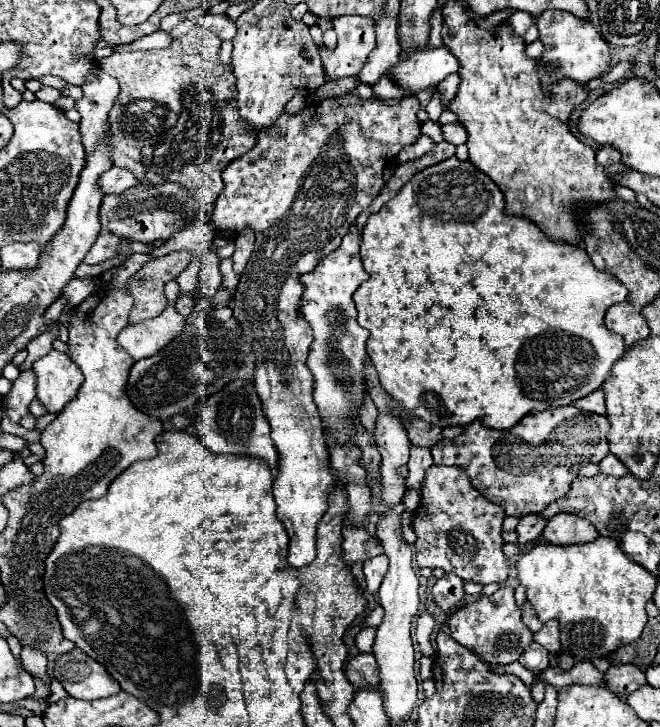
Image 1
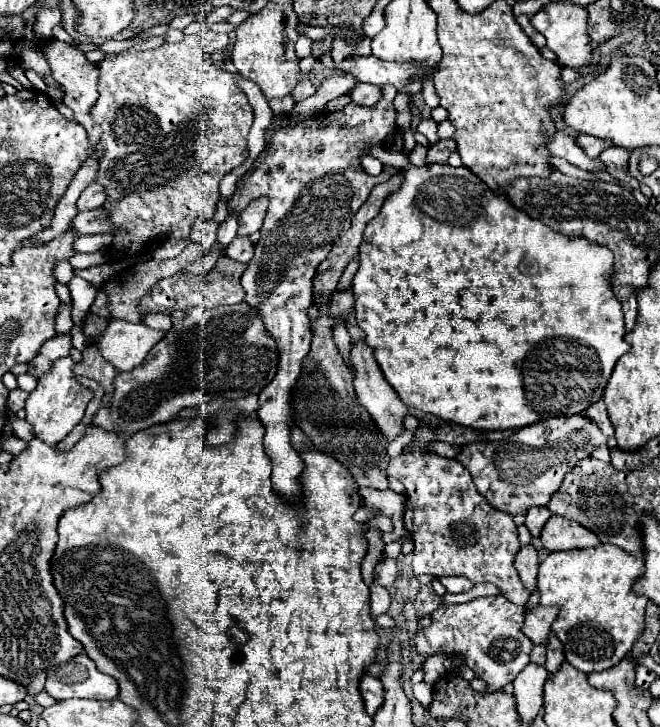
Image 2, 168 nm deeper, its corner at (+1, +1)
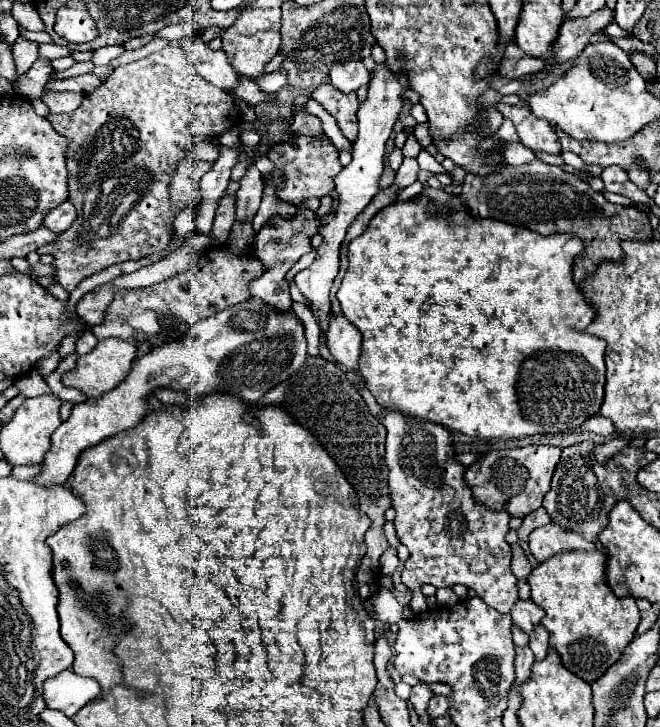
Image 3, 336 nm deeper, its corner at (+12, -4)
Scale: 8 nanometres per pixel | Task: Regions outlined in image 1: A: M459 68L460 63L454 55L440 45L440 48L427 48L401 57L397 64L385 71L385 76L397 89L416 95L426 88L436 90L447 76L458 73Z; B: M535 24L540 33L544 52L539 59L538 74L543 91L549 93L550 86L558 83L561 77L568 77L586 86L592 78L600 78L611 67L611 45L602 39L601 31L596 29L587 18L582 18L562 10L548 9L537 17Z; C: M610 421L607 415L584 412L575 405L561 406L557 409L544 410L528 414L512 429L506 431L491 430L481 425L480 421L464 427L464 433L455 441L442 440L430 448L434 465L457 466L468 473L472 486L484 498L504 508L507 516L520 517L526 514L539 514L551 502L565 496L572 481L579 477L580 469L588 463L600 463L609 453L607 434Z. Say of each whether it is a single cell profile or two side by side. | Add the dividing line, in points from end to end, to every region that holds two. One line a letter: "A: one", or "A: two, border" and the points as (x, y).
A: one
B: one
C: one

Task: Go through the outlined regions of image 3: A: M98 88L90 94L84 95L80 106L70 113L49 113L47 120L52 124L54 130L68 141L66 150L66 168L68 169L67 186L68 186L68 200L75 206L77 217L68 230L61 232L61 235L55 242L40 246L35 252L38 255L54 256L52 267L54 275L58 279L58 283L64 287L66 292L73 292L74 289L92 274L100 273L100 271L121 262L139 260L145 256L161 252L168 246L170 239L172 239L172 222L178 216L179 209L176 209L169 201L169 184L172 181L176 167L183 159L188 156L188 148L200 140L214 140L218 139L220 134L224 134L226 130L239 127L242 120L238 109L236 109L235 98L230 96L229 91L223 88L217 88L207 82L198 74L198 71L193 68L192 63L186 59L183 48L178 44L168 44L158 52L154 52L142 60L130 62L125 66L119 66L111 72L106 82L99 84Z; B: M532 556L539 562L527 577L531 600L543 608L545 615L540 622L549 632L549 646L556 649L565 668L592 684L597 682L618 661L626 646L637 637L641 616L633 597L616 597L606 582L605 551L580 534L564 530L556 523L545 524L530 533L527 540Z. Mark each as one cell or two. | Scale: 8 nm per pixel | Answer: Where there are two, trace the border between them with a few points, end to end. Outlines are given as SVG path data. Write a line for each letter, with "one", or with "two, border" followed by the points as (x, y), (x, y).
A: one
B: two, border (599, 547), (592, 550), (574, 549), (559, 551), (540, 563)

